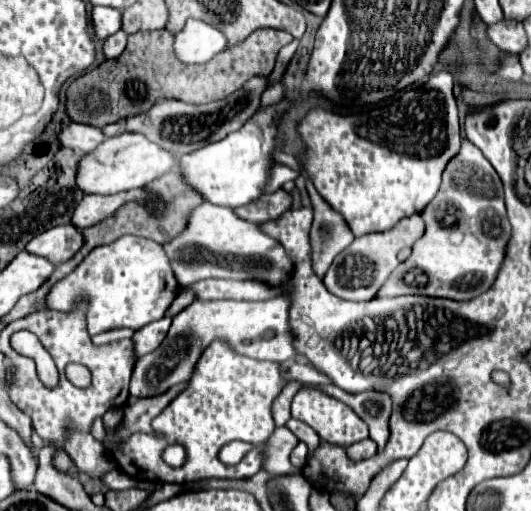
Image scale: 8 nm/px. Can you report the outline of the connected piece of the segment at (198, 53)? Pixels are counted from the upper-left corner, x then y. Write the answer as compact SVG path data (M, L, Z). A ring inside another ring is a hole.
M188 20L186 26L174 36L176 58L184 64L204 64L224 48L224 34L202 20Z

